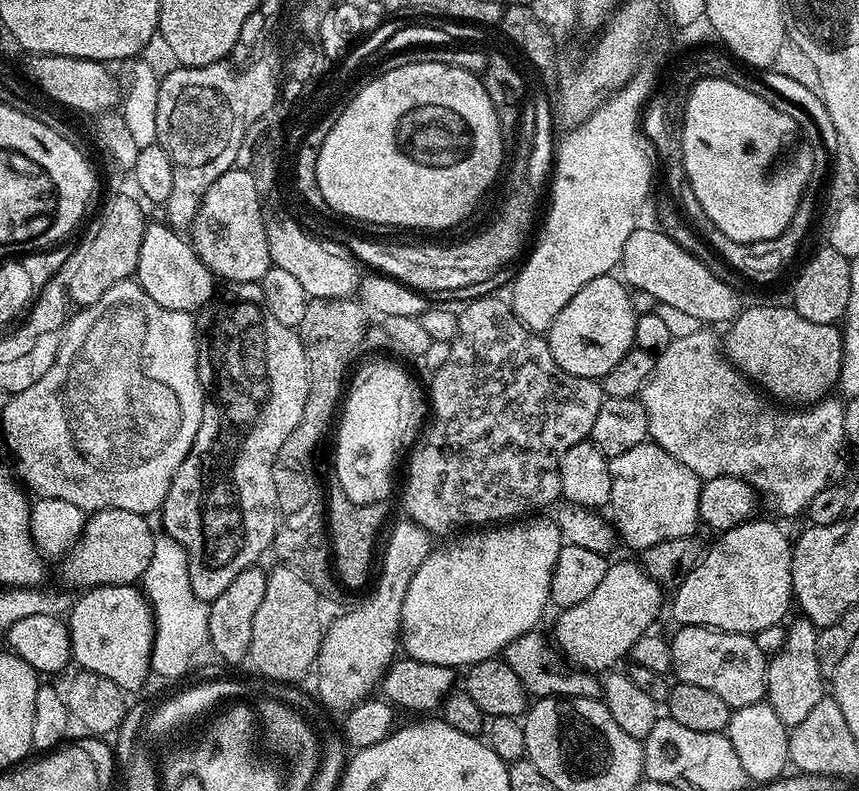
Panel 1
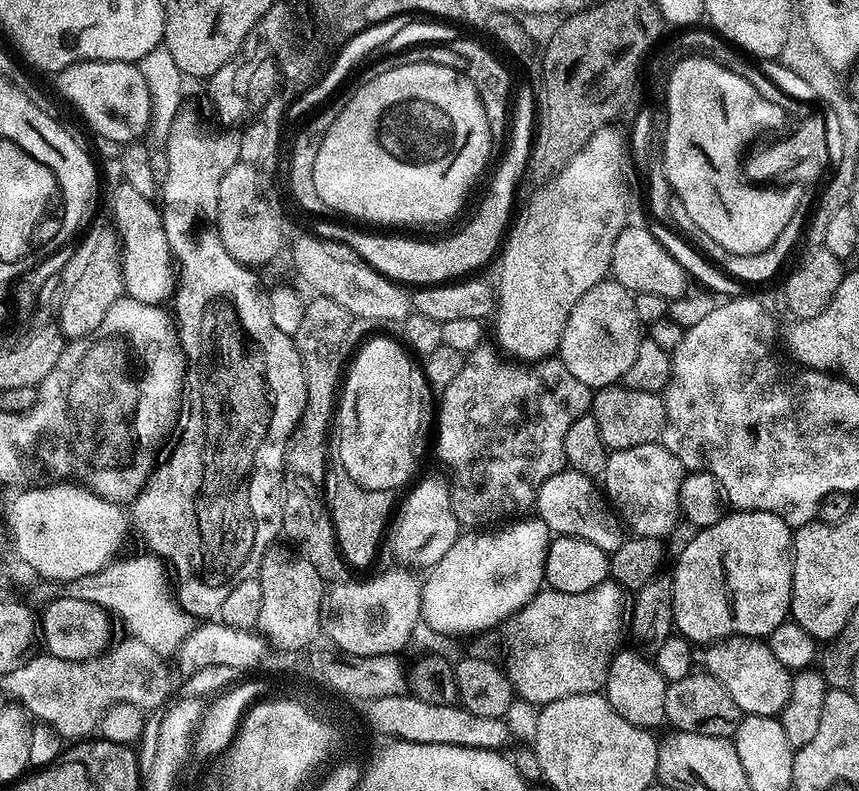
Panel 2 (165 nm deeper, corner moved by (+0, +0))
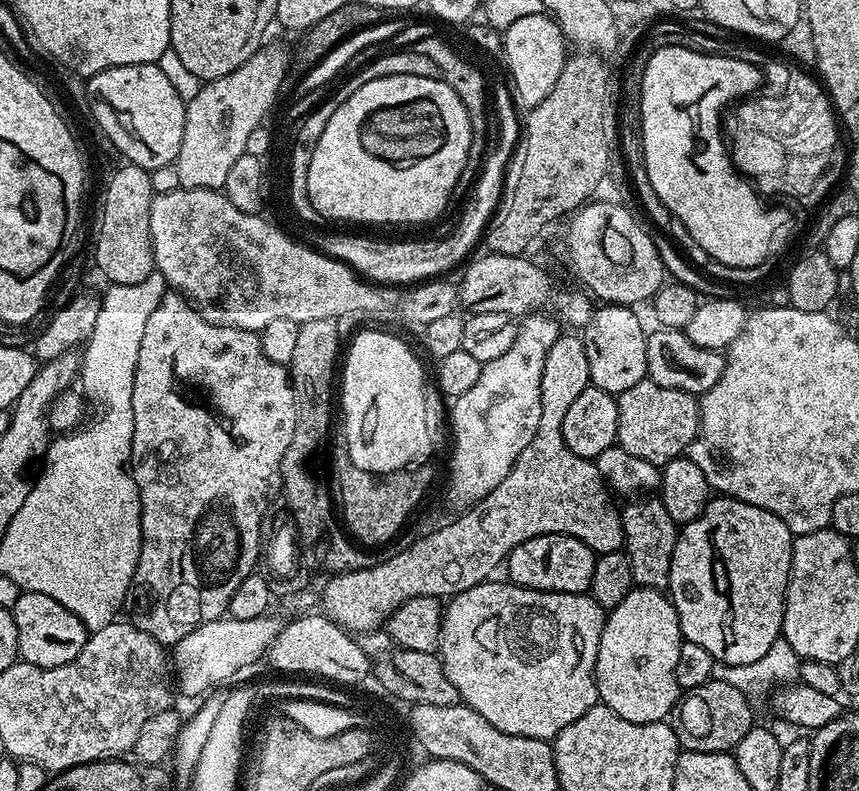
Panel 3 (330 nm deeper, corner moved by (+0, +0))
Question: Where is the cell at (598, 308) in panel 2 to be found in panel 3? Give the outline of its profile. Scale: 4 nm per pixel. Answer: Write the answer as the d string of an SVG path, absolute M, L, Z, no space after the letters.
M605 303L592 313L590 322L582 330L586 358L590 362L588 379L593 385L607 392L619 394L638 386L648 375L646 342L648 337L631 307Z

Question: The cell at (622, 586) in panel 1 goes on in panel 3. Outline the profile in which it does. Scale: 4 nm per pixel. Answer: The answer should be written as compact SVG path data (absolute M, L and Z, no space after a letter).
M485 582L474 586L465 592L459 592L457 596L451 597L443 609L441 618L440 644L438 657L444 666L444 673L454 683L460 694L460 699L468 707L473 708L490 726L498 726L506 734L525 736L526 738L538 738L539 740L553 741L570 722L575 722L586 714L598 703L600 695L596 685L596 659L598 658L598 642L602 638L602 626L604 625L605 609L601 608L591 594L582 592L543 592L542 590L530 590L511 582L504 584L492 584Z

